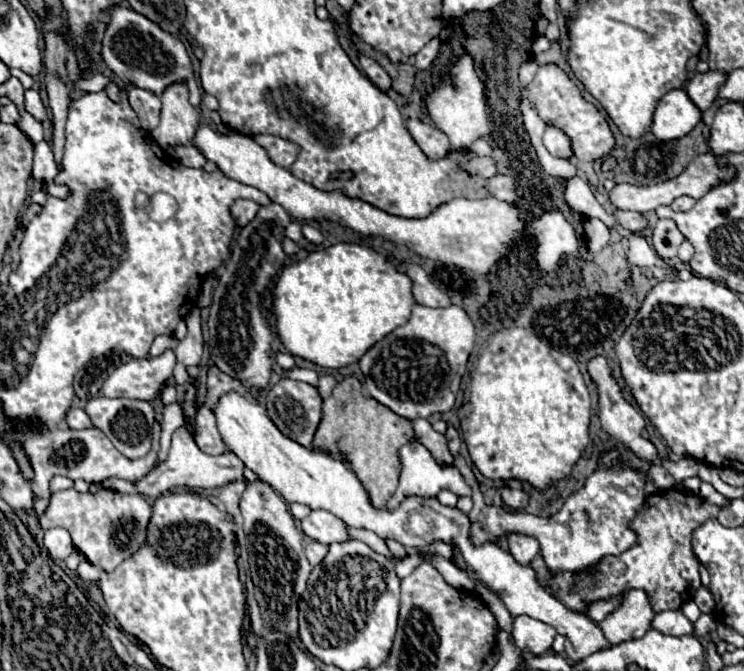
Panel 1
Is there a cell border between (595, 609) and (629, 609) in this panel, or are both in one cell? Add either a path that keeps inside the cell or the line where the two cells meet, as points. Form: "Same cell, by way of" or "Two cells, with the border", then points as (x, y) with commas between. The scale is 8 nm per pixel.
Two cells, with the border (598, 623), (619, 607), (623, 596)

